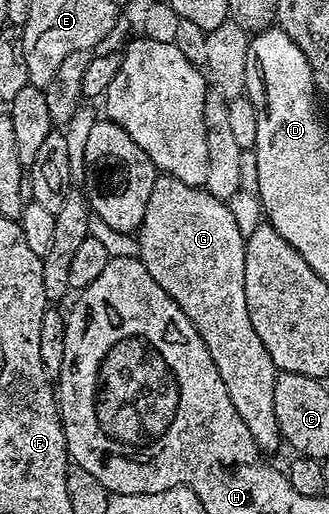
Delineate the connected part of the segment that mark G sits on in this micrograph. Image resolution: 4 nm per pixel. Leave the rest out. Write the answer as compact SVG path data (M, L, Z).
M158 176L155 188L151 188L151 200L147 200L143 224L135 235L141 246L141 263L147 272L151 272L151 276L155 276L159 288L163 288L163 292L167 292L167 296L171 296L171 300L183 308L187 320L191 320L199 332L203 344L207 344L207 352L211 352L211 360L215 360L215 368L219 368L219 376L223 376L223 384L227 384L227 396L231 396L235 412L239 412L251 436L255 436L255 444L259 444L259 448L266 452L272 452L277 445L280 447L283 439L279 420L275 420L275 380L279 371L248 315L244 291L247 236L239 232L235 225L235 216L231 216L229 203L219 201L200 186L188 186L183 184L183 180Z

